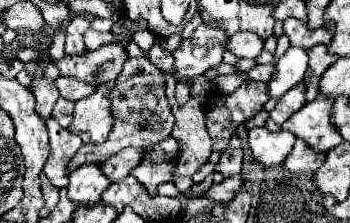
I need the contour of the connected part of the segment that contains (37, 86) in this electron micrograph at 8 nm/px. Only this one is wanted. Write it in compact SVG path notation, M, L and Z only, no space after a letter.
M43 63L37 65L37 71L35 71L35 77L33 77L31 87L33 87L33 95L37 99L37 113L39 113L39 117L43 121L47 121L51 117L53 105L59 99L59 91L57 91L55 83L43 79Z

